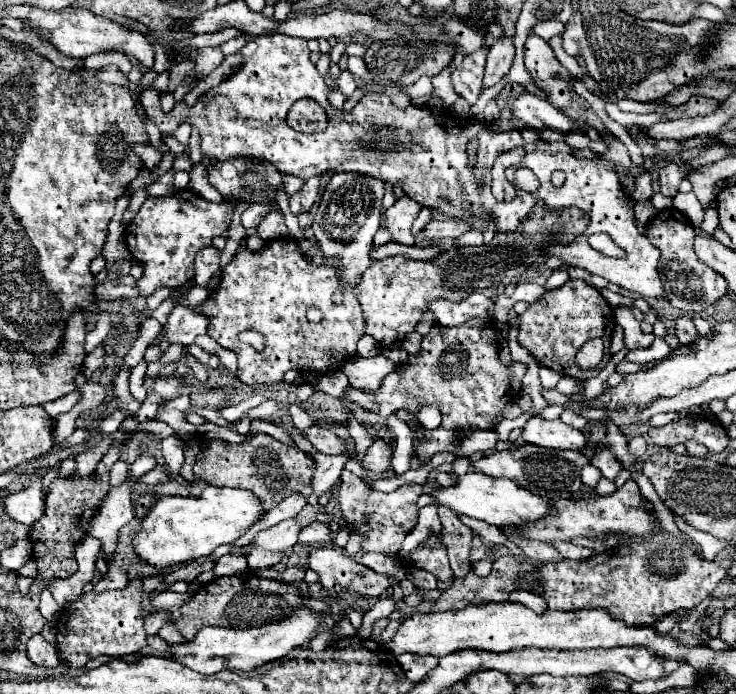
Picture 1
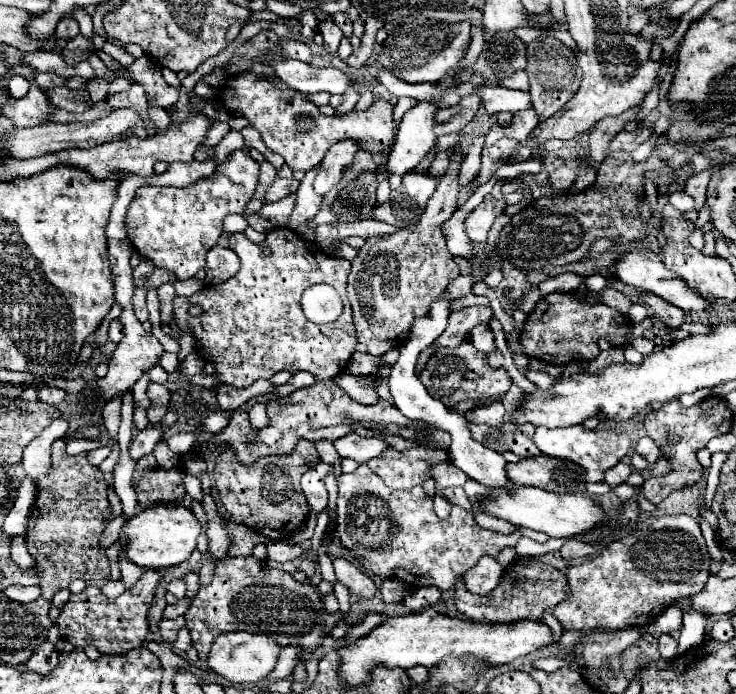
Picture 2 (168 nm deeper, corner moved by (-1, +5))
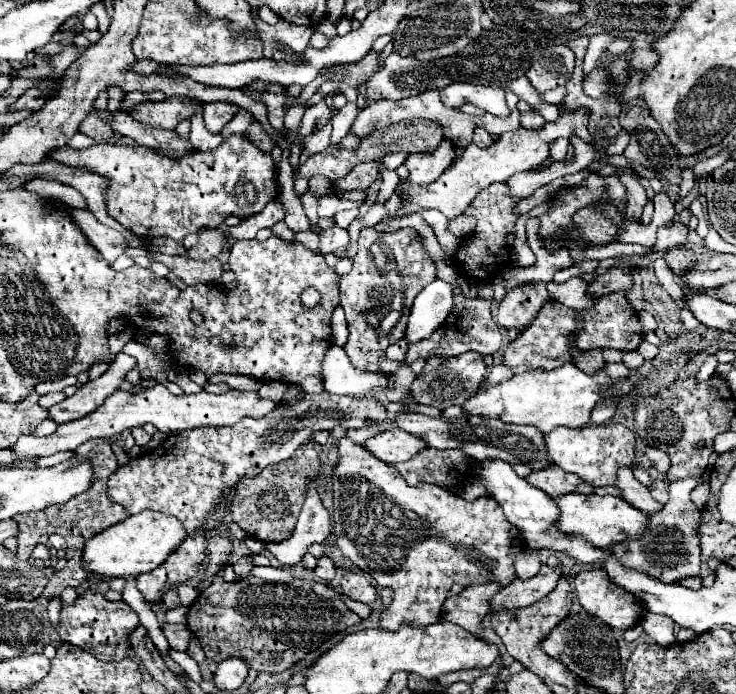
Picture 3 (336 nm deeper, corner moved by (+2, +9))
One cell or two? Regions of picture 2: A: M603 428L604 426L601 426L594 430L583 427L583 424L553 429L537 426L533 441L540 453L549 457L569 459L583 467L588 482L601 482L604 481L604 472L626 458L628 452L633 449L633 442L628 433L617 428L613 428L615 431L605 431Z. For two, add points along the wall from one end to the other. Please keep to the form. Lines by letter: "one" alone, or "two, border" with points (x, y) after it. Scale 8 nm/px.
A: one

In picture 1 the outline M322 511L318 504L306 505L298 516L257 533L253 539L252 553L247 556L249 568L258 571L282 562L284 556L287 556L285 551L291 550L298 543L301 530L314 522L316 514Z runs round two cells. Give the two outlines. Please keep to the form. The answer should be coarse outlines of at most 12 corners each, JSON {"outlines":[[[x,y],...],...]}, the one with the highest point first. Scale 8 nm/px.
{"outlines":[[[306,505],[298,516],[256,534],[252,547],[291,550],[321,506]],[[253,548],[249,568],[258,571],[282,562],[285,551]]]}

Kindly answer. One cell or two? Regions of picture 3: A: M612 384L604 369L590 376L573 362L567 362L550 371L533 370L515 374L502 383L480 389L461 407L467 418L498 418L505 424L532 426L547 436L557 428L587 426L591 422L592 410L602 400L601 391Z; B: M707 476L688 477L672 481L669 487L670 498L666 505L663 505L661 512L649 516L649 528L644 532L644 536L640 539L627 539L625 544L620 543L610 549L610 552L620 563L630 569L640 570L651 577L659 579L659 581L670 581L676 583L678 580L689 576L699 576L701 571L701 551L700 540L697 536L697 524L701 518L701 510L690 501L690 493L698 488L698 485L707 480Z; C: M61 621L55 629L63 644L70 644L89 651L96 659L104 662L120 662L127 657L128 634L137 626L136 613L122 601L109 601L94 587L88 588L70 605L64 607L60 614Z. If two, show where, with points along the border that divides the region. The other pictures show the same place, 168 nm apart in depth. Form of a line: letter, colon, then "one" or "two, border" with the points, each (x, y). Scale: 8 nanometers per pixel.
A: one
B: one
C: one

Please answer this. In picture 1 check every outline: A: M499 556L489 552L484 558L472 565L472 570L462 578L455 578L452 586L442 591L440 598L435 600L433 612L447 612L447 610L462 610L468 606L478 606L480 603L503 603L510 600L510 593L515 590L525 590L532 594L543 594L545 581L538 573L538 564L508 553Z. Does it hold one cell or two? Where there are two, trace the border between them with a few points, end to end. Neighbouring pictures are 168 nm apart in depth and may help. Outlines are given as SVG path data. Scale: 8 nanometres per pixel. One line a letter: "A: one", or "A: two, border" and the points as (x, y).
A: two, border (496, 555), (492, 562), (491, 570), (485, 577), (476, 574), (472, 569)

